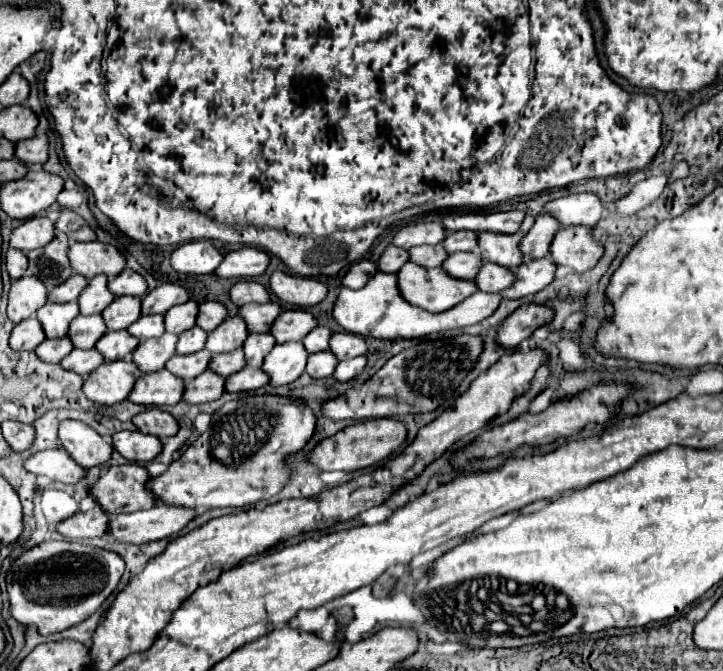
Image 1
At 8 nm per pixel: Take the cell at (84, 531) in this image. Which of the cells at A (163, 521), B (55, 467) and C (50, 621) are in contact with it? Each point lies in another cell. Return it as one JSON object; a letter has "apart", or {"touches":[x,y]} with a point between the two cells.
{"A":{"touches":[109,523]},"B":"apart","C":{"touches":[72,539]}}

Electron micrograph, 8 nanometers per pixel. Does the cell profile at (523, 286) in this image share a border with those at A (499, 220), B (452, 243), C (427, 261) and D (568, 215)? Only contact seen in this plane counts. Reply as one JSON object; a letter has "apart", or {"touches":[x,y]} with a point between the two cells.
{"A":"apart","B":"apart","C":"apart","D":"apart"}

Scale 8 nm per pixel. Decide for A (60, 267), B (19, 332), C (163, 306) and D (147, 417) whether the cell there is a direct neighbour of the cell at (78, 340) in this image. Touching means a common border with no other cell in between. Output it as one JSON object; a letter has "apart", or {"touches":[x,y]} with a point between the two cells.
{"A":"apart","B":"apart","C":"apart","D":"apart"}

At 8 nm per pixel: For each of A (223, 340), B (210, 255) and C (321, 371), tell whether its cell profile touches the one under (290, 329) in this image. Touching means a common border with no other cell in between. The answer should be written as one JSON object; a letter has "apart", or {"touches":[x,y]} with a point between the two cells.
{"A":"apart","B":"apart","C":"apart"}

